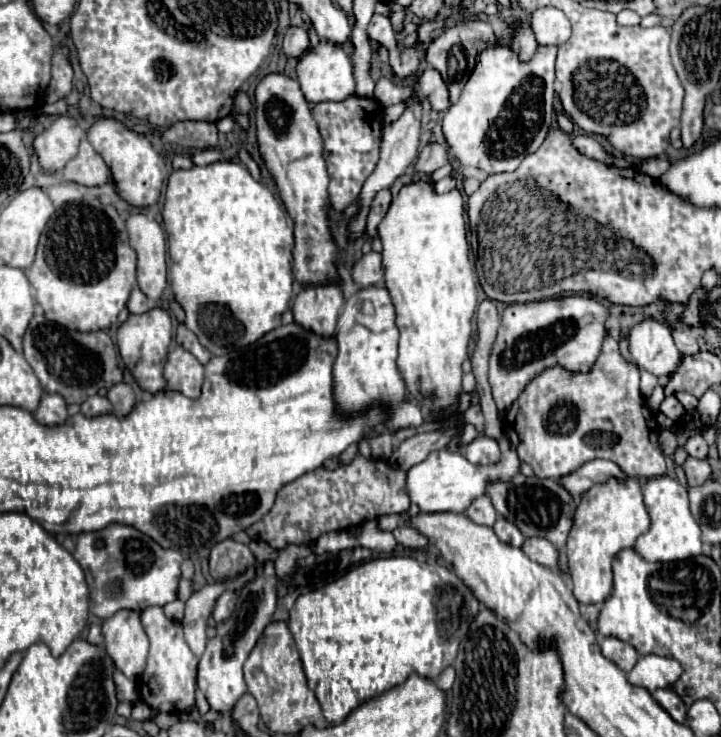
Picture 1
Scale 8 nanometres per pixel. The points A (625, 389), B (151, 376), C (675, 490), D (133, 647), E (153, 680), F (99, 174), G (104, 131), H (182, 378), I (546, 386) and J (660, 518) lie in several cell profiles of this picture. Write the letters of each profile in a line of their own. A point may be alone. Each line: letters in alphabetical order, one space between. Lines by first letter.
A I
B
C J
D
E
F
G
H

